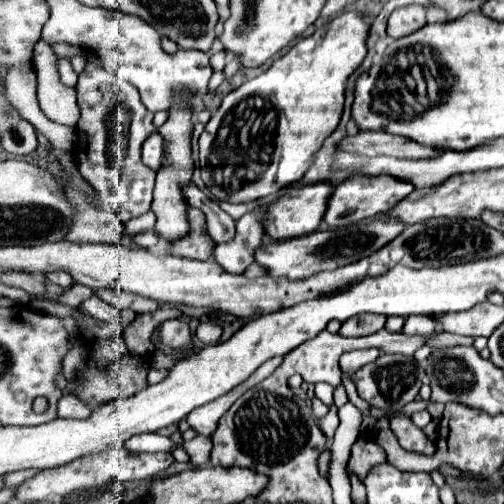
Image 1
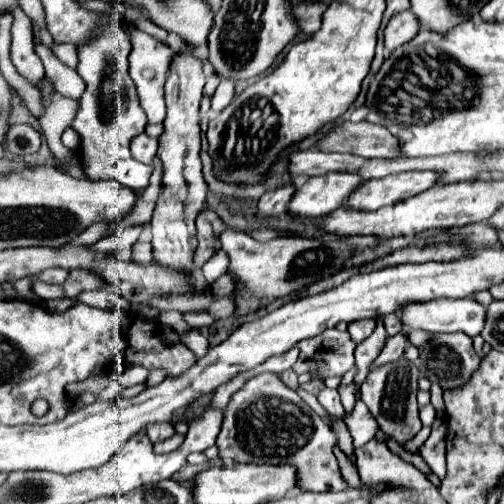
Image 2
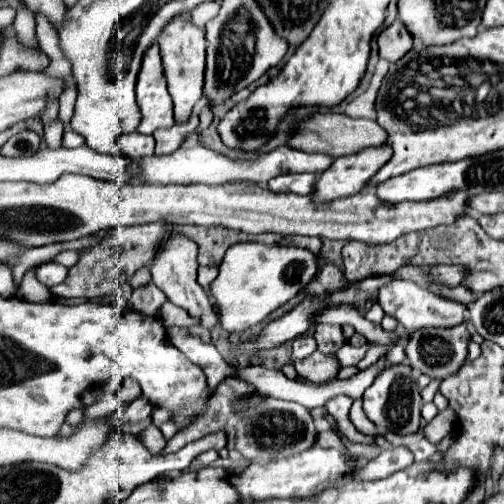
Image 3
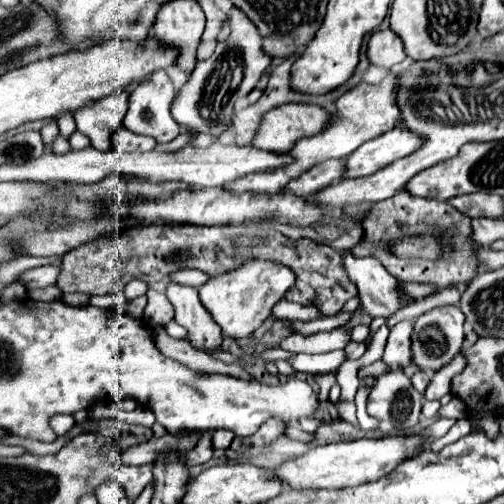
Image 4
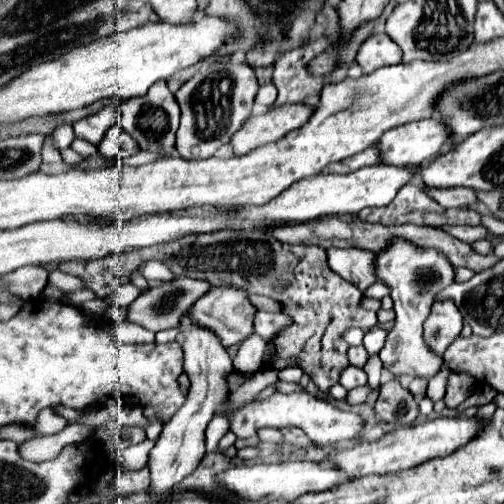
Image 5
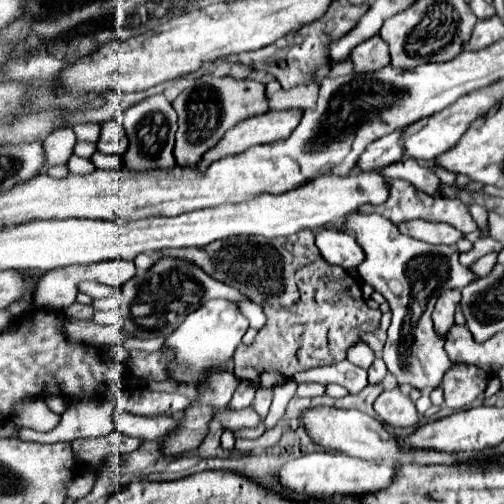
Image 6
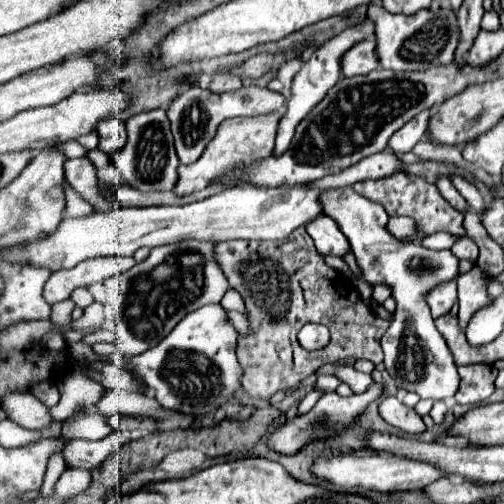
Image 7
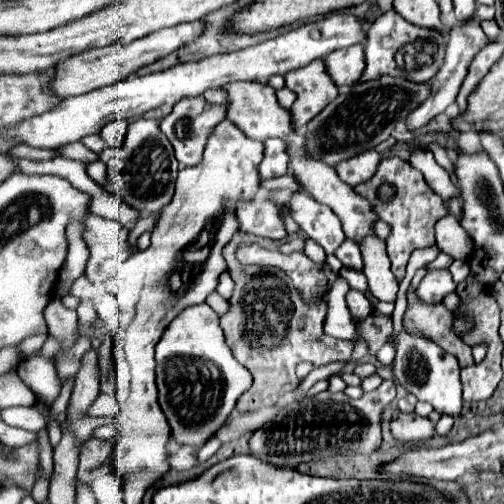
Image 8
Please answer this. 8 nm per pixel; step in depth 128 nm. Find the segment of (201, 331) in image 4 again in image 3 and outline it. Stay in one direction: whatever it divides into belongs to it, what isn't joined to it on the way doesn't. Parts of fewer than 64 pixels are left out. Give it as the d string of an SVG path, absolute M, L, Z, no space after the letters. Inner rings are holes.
M178 234L168 236L164 240L164 244L162 244L160 254L156 256L156 260L152 260L152 268L150 268L152 282L166 294L166 298L172 304L184 308L190 314L190 318L200 322L202 328L212 330L216 326L218 318L214 314L214 308L212 308L210 300L208 300L206 290L196 282L196 270L198 270L196 254L198 254L198 246L192 240L188 240L186 236L182 236L182 234L180 236Z

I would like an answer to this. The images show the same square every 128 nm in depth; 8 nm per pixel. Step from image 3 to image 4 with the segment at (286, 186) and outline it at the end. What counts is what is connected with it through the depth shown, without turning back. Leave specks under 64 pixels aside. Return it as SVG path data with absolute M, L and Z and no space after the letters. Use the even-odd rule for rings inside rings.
M326 160L318 166L314 166L312 170L304 172L300 178L292 180L288 184L288 188L296 194L296 196L312 196L314 192L322 190L324 186L332 184L332 182L338 182L346 172L346 164L344 160Z

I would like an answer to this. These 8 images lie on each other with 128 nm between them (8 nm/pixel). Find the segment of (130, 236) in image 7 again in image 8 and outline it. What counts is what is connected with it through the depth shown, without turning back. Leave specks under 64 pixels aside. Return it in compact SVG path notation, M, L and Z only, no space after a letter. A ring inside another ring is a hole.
M258 196L252 202L242 202L236 214L242 232L264 236L270 240L280 240L286 236L286 228L280 218L278 204L274 204L274 200L270 198Z

